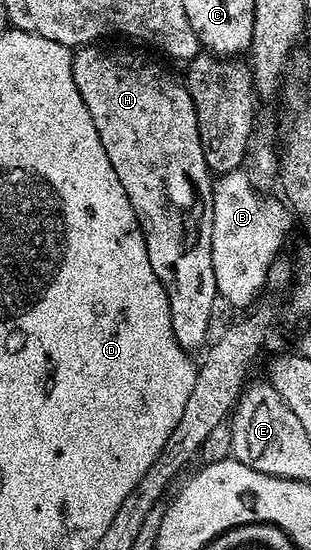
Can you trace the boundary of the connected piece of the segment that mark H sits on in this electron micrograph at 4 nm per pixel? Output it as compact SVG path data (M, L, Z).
M91 44L89 46L79 46L73 51L74 63L72 64L72 76L76 80L76 88L80 92L80 96L84 100L84 104L88 108L88 116L92 116L92 124L96 124L96 132L100 132L100 144L104 144L104 152L108 152L108 160L112 160L112 169L116 171L116 176L120 176L120 184L124 184L124 192L128 192L128 200L134 209L134 215L138 221L139 228L142 229L142 235L146 241L148 248L148 264L152 264L152 272L156 272L156 276L160 280L160 284L166 289L168 296L168 304L170 305L170 315L172 316L172 324L174 325L174 335L176 340L182 345L183 350L187 352L194 352L197 346L205 347L208 339L211 337L212 331L210 329L210 313L212 312L212 304L218 298L218 289L216 288L216 272L212 272L212 196L214 191L212 189L212 172L208 168L208 164L204 160L204 152L206 149L202 146L200 140L200 132L198 131L198 117L196 116L196 108L192 104L192 96L186 91L186 83L181 77L178 78L170 70L165 70L158 62L149 62L142 54L133 54L130 50L98 50L97 45Z

